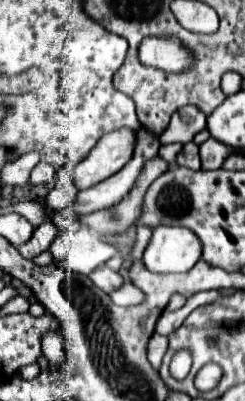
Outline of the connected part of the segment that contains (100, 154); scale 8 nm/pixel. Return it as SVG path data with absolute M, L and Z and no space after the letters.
M124 128L120 132L112 132L110 136L102 136L102 140L98 140L94 146L94 152L90 152L90 156L86 156L86 160L82 160L82 164L72 170L72 182L76 190L92 188L108 176L116 174L132 158L132 150L132 130Z

